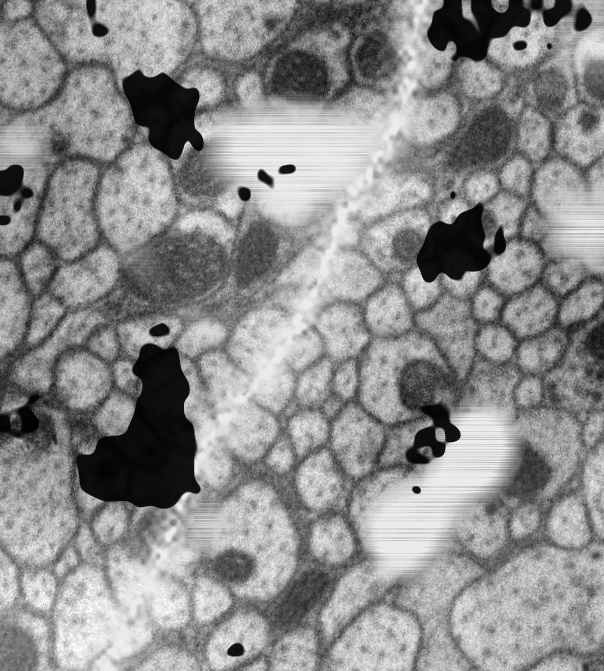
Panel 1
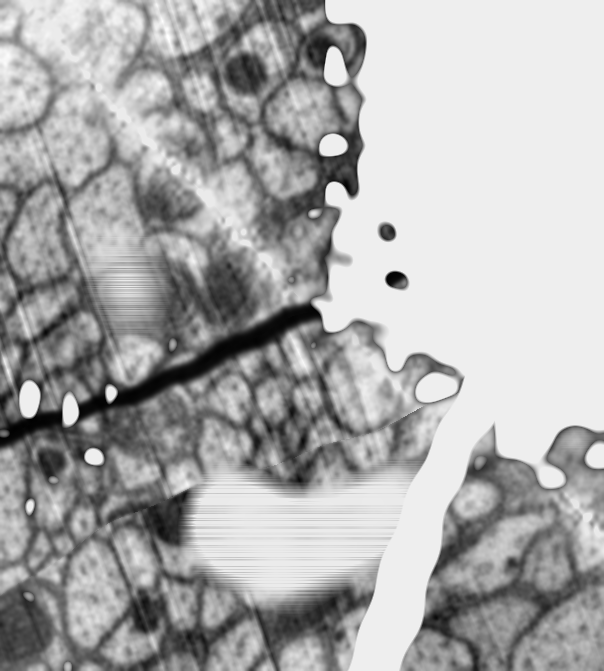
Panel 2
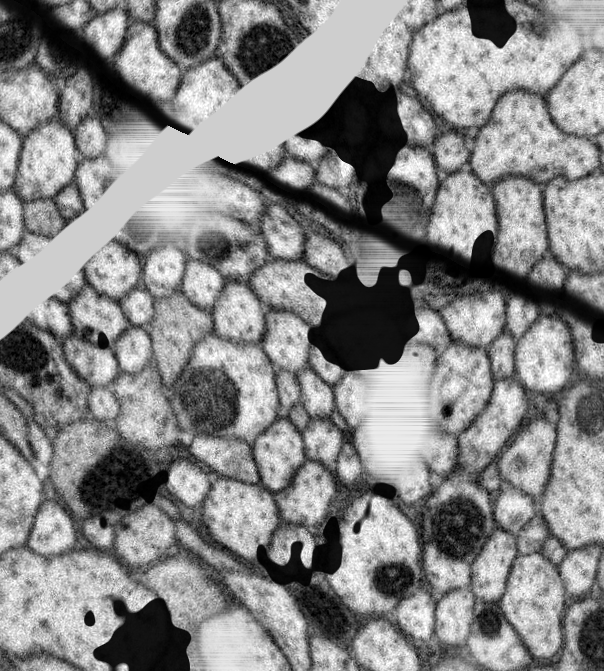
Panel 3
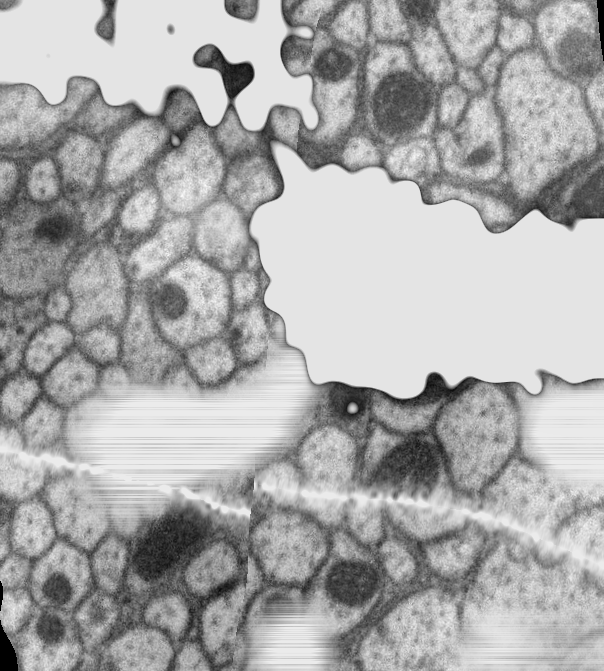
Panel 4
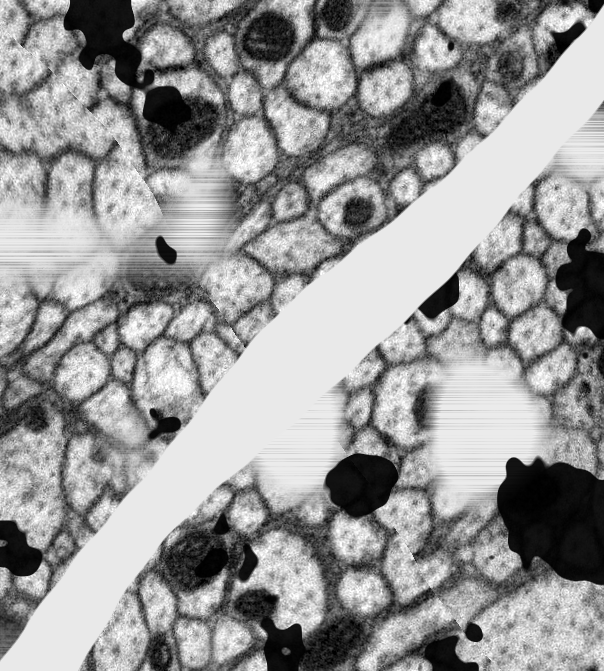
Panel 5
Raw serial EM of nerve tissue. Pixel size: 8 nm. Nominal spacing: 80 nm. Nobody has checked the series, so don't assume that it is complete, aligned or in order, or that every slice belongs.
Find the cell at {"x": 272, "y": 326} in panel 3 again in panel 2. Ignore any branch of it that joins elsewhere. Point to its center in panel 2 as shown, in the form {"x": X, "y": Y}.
{"x": 304, "y": 348}

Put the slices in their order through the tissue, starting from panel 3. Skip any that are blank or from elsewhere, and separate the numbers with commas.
3, 1, 5, 4, 2

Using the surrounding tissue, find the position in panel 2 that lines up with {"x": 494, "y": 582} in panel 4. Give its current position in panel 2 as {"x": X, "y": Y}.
{"x": 110, "y": 56}

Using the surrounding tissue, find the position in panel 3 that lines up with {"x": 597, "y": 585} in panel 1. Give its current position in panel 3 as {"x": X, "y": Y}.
{"x": 20, "y": 599}

